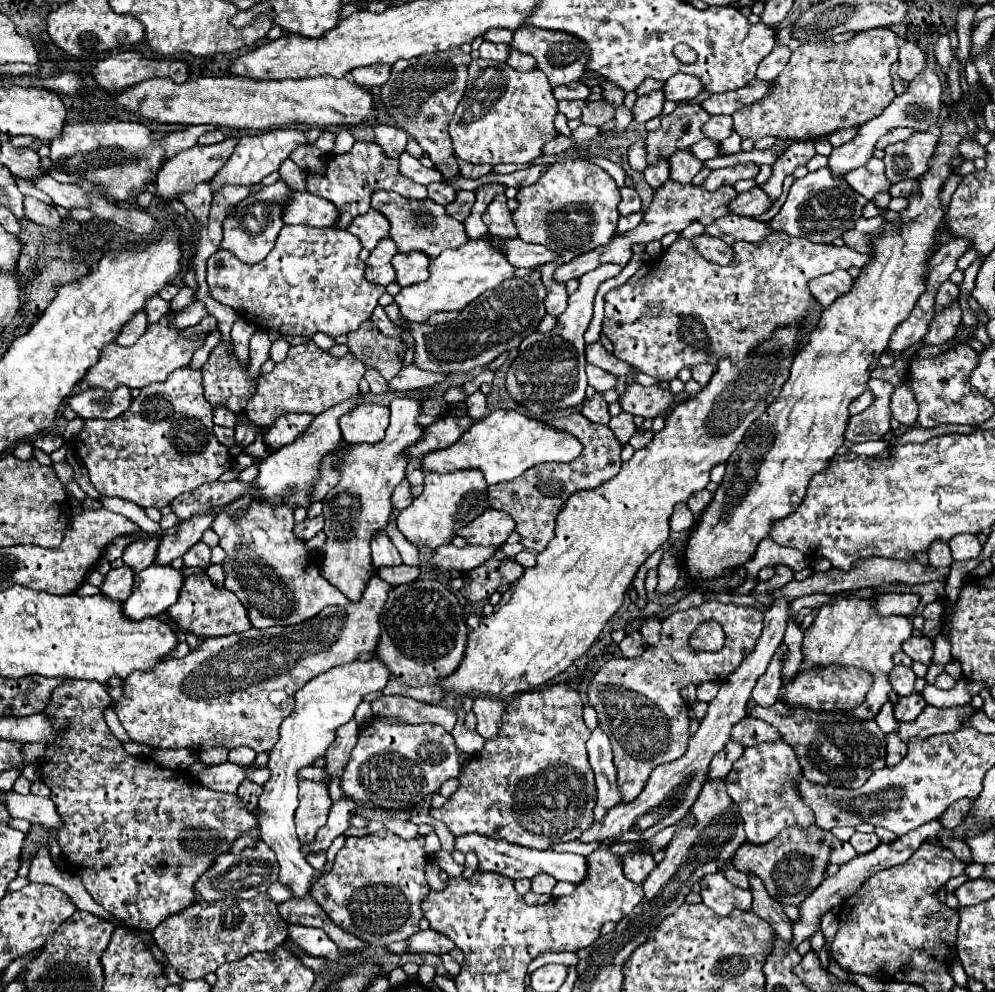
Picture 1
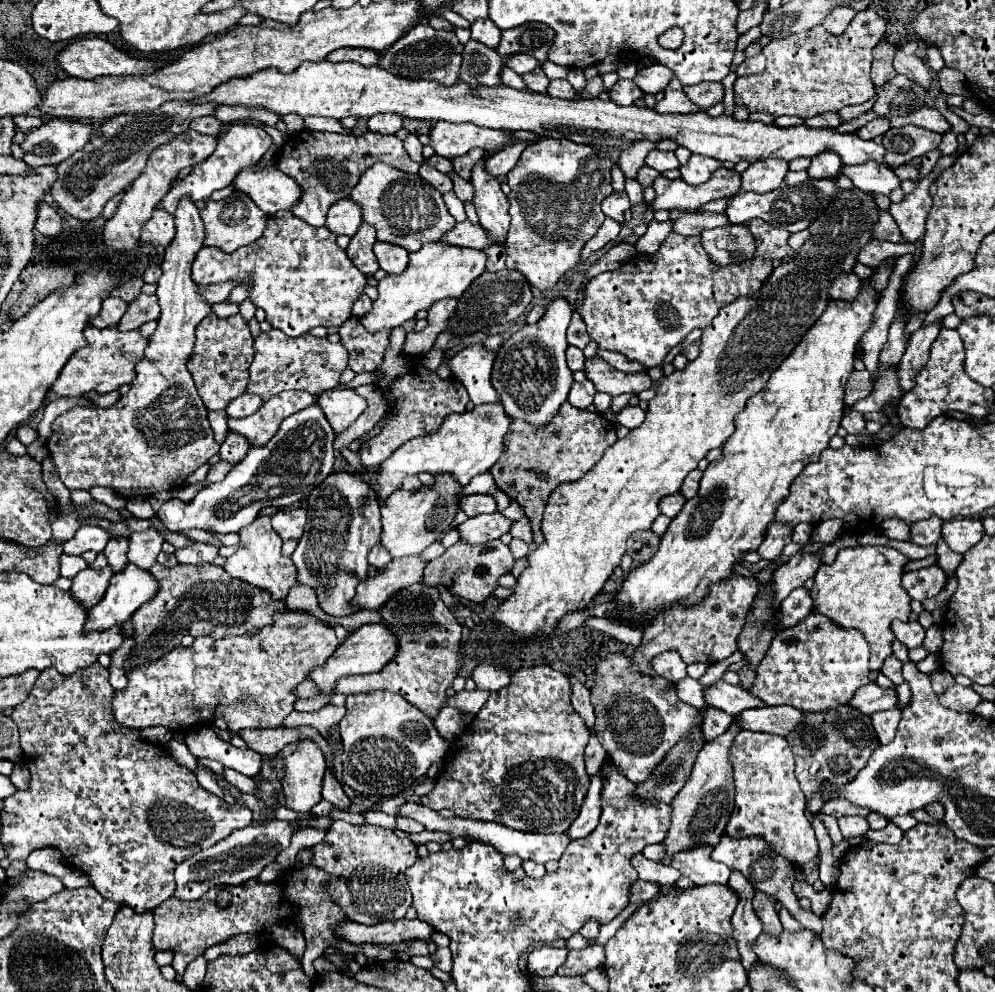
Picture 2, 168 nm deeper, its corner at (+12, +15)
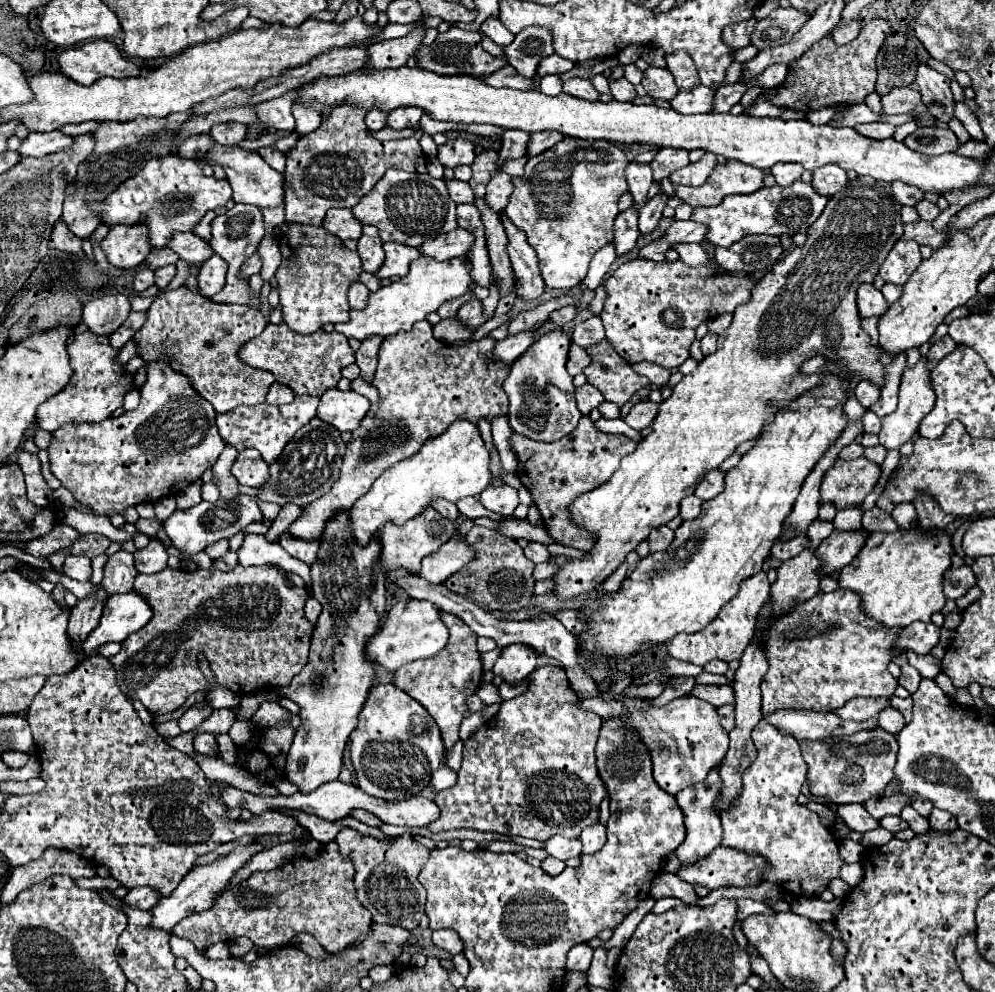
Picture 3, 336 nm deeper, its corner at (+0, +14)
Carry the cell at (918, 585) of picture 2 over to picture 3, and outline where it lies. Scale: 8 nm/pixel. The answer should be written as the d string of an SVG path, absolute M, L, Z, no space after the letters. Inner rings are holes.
M962 565L958 569L950 567L944 577L944 593L948 599L962 597L972 585L976 583L976 577L968 565Z

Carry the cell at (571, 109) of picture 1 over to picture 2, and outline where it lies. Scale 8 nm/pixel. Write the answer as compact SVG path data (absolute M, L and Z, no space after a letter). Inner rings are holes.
M552 80L548 84L548 94L556 96L556 98L566 98L566 100L576 98L576 90L572 88L572 84L568 80Z

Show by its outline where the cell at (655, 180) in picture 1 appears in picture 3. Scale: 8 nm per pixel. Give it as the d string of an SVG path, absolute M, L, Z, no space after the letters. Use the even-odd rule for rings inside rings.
M660 189L642 209L640 209L640 233L650 233L660 217L662 217L662 209L666 207L666 201L668 201L668 195Z

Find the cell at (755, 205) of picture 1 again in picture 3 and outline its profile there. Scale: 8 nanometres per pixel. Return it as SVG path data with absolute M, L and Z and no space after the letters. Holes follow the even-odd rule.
M778 163L778 165L770 167L770 173L774 175L778 185L788 187L794 181L798 181L804 171L802 171L802 165L798 165L798 163Z

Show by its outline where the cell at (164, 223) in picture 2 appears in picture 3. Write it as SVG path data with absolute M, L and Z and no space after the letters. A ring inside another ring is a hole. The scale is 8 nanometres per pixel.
M192 231L174 233L174 237L170 237L170 245L166 245L166 247L172 249L174 253L178 253L178 257L188 263L200 263L200 261L206 261L210 255L214 255L210 245L206 241L202 241L198 235L194 235Z

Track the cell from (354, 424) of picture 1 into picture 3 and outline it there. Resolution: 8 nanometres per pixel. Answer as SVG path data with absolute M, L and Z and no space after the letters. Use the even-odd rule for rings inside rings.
M328 389L320 397L318 417L338 431L354 431L358 429L362 417L366 417L370 409L370 401L354 391L340 391Z

